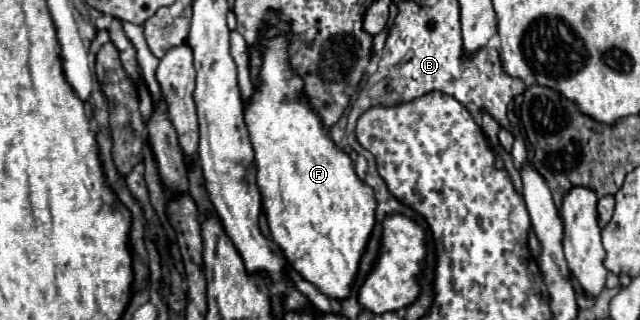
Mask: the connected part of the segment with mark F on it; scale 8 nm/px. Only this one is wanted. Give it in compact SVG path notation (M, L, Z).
M260 35L260 45L266 47L264 65L260 71L262 87L254 89L252 103L246 107L244 119L256 153L262 209L268 217L272 239L288 257L292 269L298 271L302 279L312 283L328 299L344 301L350 297L354 279L358 275L360 259L366 251L372 229L376 225L374 191L358 179L350 157L344 151L336 149L332 139L324 133L320 117L312 113L308 99L302 95L304 83L300 81L300 77L292 73L288 65L286 37L280 35L274 39L266 39Z

